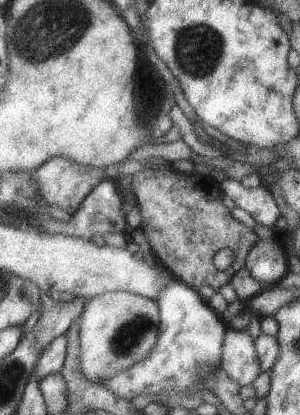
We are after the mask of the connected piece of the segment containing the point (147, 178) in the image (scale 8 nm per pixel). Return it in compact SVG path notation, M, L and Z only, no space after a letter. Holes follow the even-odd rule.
M147 168L133 174L131 189L135 192L137 205L141 211L142 219L138 231L147 235L151 250L164 264L170 273L173 273L182 282L189 287L199 290L203 285L209 285L214 290L218 290L223 285L231 282L231 279L237 271L246 265L246 259L251 248L260 240L253 228L247 227L237 219L233 218L229 209L224 205L224 191L220 183L211 175L200 175L197 172L178 172L173 168ZM224 247L231 249L235 253L235 260L226 270L218 270L213 257Z

